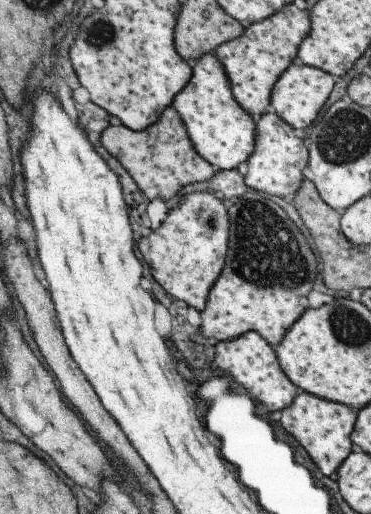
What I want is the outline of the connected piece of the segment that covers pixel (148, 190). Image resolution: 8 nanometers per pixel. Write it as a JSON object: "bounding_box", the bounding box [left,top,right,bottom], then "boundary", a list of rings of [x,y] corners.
{"bounding_box":[102,106,217,201],"boundary":[[[168,106],[159,120],[145,130],[134,131],[122,124],[106,128],[102,132],[102,144],[114,158],[118,158],[142,190],[140,194],[144,194],[150,201],[154,198],[167,201],[178,194],[183,186],[209,180],[217,172],[215,167],[196,152],[183,121],[172,106]]]}

